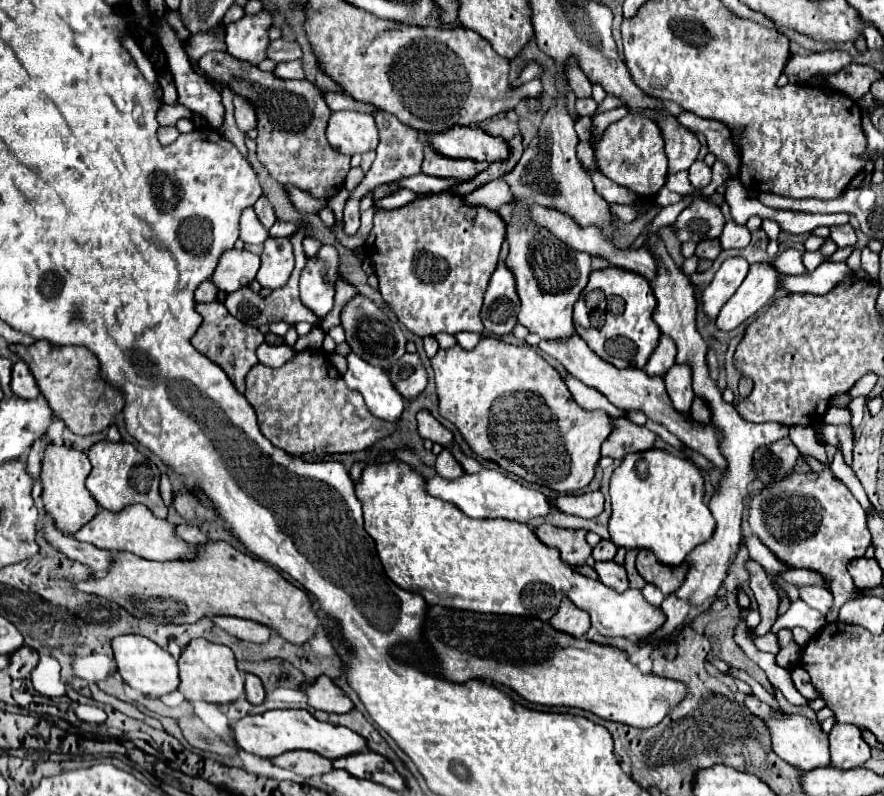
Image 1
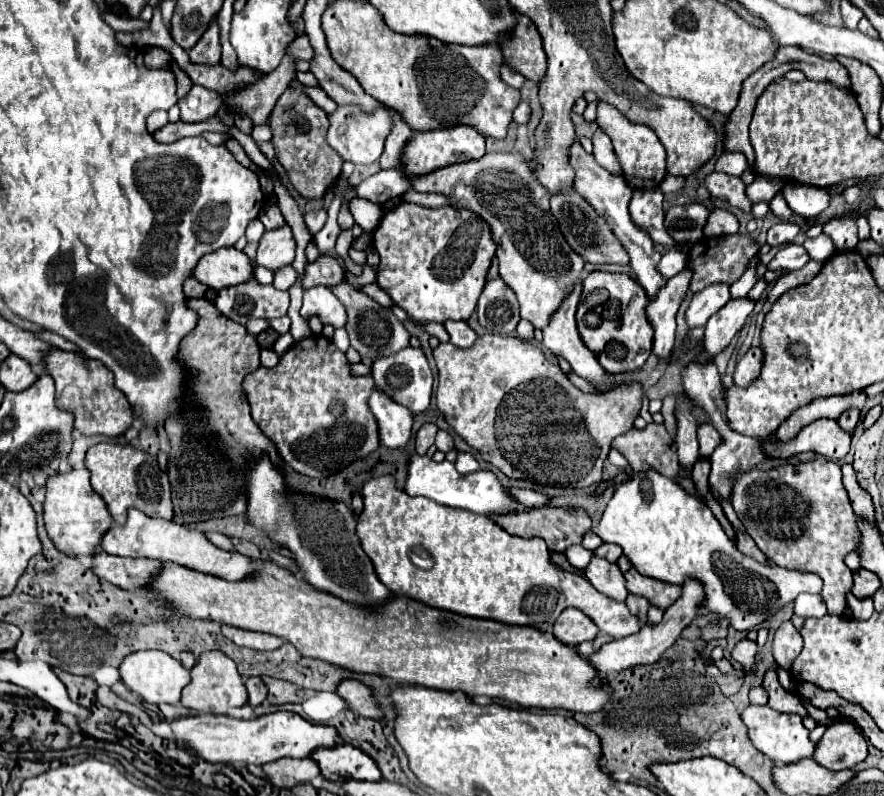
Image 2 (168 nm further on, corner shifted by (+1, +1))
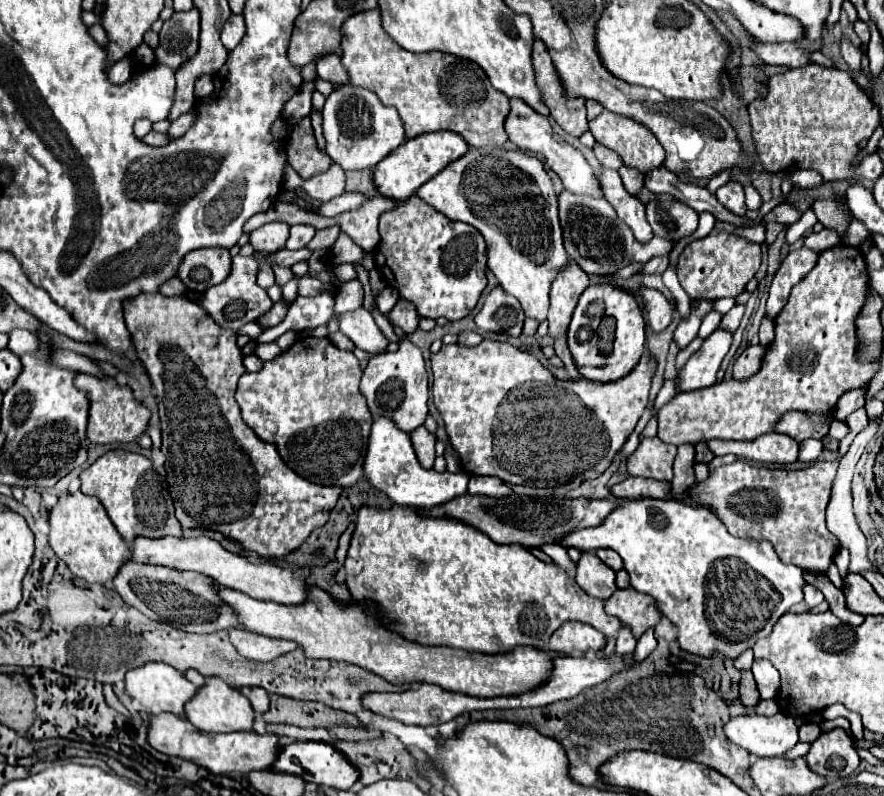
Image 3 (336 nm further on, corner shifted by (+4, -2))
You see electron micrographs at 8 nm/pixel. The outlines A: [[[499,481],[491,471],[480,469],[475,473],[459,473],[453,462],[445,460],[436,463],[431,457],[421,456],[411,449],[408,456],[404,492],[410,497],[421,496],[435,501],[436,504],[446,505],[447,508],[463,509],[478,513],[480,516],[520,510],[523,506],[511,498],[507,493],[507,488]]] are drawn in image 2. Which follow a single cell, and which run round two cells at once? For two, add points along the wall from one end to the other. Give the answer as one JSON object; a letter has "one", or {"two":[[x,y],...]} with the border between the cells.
{"A":"one"}

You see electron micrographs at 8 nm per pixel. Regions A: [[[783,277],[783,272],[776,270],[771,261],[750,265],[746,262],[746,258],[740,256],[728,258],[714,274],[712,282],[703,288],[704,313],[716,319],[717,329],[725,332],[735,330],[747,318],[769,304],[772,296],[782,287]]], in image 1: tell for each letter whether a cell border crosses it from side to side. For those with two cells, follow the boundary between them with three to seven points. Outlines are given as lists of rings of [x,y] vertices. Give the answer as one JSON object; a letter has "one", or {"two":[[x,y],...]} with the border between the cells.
{"A":{"two":[[751,265],[735,292],[723,304],[714,318]]}}

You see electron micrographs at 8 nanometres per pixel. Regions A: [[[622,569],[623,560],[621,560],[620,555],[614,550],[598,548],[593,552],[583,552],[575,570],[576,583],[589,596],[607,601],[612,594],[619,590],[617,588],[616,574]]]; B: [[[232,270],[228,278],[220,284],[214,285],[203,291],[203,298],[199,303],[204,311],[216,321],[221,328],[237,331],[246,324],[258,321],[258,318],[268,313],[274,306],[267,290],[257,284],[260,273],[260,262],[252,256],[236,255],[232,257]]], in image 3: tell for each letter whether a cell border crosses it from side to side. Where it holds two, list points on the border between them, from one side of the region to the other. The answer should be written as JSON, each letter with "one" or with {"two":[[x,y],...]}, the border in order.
{"A":{"two":[[591,552],[604,562],[617,572]]},"B":"one"}

